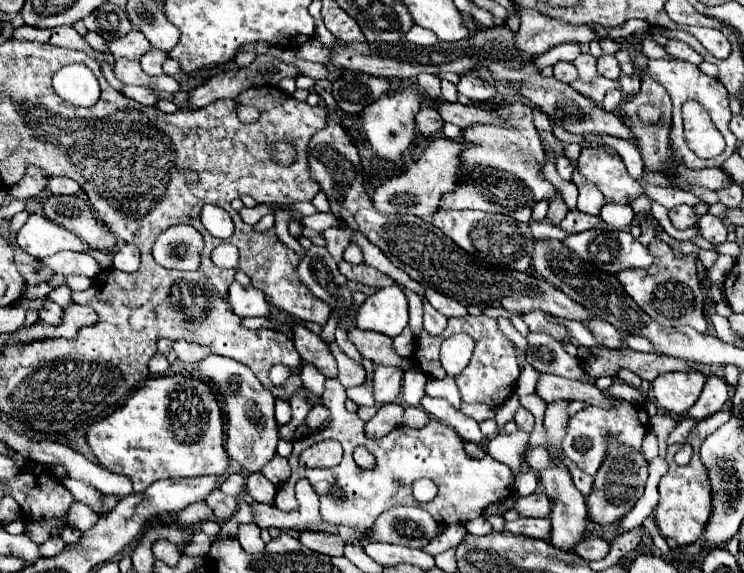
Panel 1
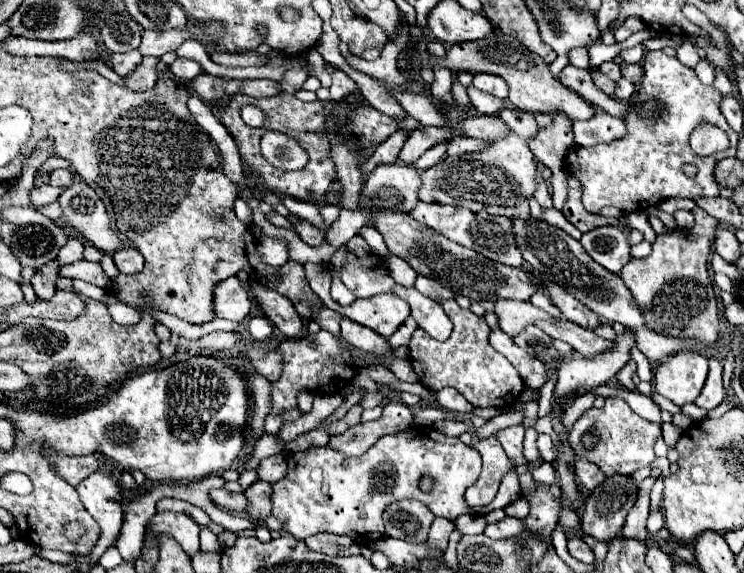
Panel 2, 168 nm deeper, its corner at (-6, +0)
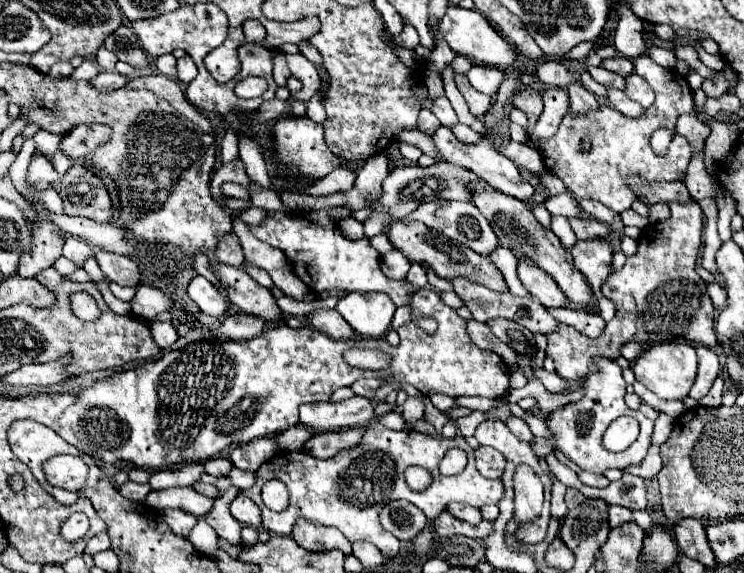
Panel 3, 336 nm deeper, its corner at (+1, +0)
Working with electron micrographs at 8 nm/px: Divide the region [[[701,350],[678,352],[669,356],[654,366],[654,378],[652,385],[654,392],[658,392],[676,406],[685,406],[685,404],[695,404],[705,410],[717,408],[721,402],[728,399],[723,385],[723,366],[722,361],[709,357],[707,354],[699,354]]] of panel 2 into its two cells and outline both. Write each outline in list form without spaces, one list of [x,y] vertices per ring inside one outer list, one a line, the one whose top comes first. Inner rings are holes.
[[[685,350],[656,364],[652,379],[654,392],[680,407],[695,402],[709,370],[709,356],[703,356],[700,352]]]
[[[709,357],[708,375],[706,376],[705,385],[703,385],[701,394],[696,398],[695,404],[705,410],[717,408],[721,402],[728,399],[723,385],[723,366],[722,361]]]

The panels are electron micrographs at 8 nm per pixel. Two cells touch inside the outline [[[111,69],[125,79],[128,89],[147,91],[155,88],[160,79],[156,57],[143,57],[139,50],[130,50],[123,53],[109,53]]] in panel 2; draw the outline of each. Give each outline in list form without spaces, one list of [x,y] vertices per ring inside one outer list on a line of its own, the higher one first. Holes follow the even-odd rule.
[[[138,49],[123,53],[109,53],[109,57],[111,69],[123,79],[132,75],[132,72],[135,72],[135,69],[141,65],[144,58]]]
[[[144,57],[135,72],[124,78],[128,89],[147,91],[155,88],[157,81],[160,79],[160,72],[157,70],[159,60],[156,57]]]

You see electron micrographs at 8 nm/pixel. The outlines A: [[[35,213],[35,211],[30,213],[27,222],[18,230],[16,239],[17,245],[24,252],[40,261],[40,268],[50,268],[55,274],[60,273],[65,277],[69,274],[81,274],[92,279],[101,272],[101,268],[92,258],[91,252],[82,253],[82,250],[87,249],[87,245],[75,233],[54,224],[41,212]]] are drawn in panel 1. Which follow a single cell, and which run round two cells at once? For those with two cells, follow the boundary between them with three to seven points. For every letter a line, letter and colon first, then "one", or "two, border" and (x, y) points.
A: two, border (81, 253), (78, 250), (62, 250), (40, 261)

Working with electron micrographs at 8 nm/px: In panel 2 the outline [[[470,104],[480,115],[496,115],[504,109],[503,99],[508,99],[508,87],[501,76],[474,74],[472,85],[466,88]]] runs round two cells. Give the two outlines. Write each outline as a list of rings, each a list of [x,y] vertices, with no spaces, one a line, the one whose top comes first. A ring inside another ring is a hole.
[[[486,73],[474,74],[472,85],[477,90],[486,92],[486,94],[508,99],[508,87],[505,80],[501,79],[501,76]]]
[[[473,85],[466,88],[467,94],[469,94],[470,104],[474,106],[474,109],[480,115],[496,115],[500,110],[504,109],[503,99],[497,98],[486,92],[477,90]]]

